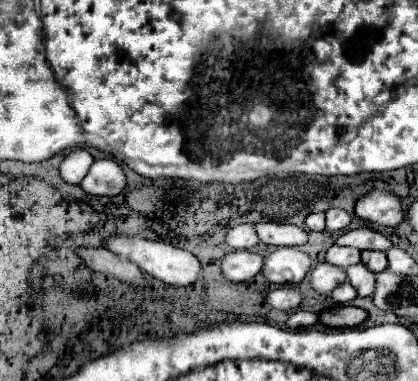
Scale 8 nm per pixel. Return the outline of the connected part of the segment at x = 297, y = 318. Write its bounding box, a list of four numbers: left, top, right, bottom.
[288,310,318,330]

